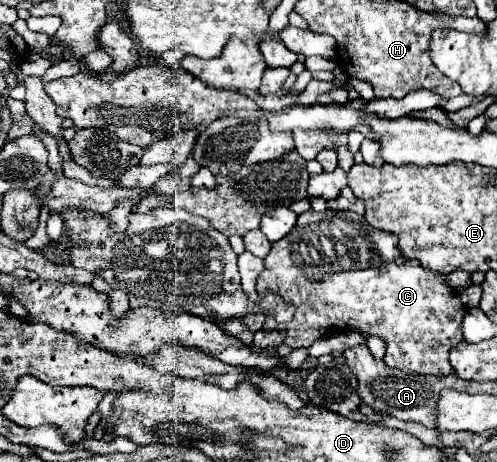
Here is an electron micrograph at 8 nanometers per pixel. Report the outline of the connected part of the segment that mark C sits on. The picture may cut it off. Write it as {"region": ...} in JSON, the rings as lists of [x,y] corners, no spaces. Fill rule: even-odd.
{"region":[[[307,210],[307,212],[303,212],[301,216],[299,216],[299,220],[297,220],[297,224],[293,226],[293,230],[285,236],[285,238],[281,238],[281,240],[277,240],[273,246],[271,246],[271,252],[265,256],[265,268],[263,268],[263,272],[259,274],[259,278],[257,278],[257,292],[261,294],[261,296],[265,296],[265,294],[279,294],[279,296],[283,296],[285,300],[289,300],[289,302],[293,302],[295,306],[297,306],[297,310],[295,310],[295,318],[293,318],[293,322],[289,322],[289,324],[277,324],[275,322],[275,318],[267,318],[265,320],[265,324],[263,324],[263,328],[265,330],[273,330],[273,328],[277,328],[277,330],[285,330],[287,332],[287,338],[285,338],[285,344],[289,344],[291,348],[309,348],[315,340],[319,340],[319,338],[323,338],[323,334],[327,332],[327,330],[361,330],[361,332],[367,332],[367,334],[373,334],[373,336],[379,336],[383,342],[385,342],[385,358],[383,358],[383,362],[387,364],[387,366],[391,366],[391,368],[399,368],[399,370],[403,370],[403,372],[413,372],[413,374],[441,374],[441,376],[447,376],[449,374],[449,350],[457,344],[457,342],[461,342],[463,340],[463,332],[461,332],[461,322],[463,322],[463,316],[465,316],[465,306],[463,306],[463,302],[461,302],[461,298],[459,298],[459,294],[453,290],[453,288],[447,288],[445,284],[443,284],[443,274],[437,274],[437,272],[431,272],[431,270],[425,270],[425,268],[421,268],[421,264],[417,262],[417,260],[407,260],[407,258],[403,258],[401,256],[401,252],[397,250],[397,246],[395,244],[389,244],[389,234],[361,234],[359,232],[359,216],[349,216],[349,212],[333,212],[333,210],[327,210],[327,212],[315,212],[315,210]],[[321,228],[333,228],[333,234],[323,234],[321,232]]]}

